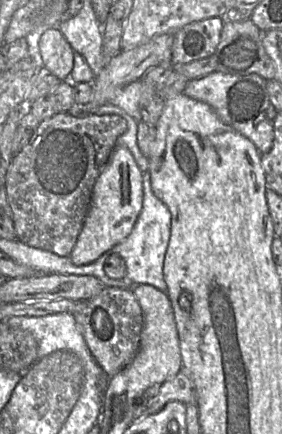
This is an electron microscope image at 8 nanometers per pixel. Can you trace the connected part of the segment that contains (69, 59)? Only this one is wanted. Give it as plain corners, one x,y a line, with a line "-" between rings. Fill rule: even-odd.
58,28
42,33
38,45
38,60
61,81
73,83
69,77
74,65
75,51

